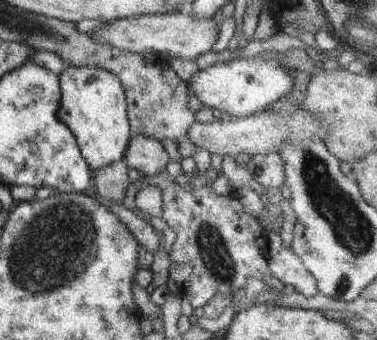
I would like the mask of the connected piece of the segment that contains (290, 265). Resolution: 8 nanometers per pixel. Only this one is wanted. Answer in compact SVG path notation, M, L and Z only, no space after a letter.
M282 246L276 254L270 253L269 258L268 268L274 278L278 278L285 285L292 284L306 298L319 293L316 279L292 252L291 247Z

